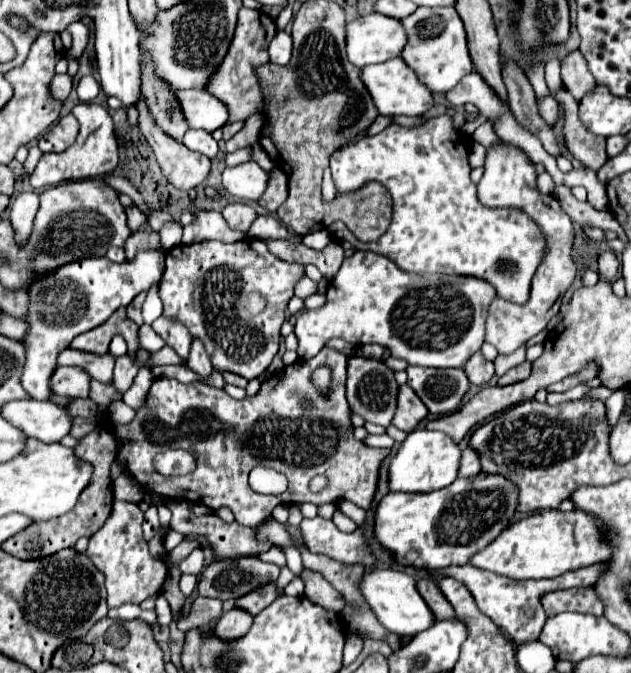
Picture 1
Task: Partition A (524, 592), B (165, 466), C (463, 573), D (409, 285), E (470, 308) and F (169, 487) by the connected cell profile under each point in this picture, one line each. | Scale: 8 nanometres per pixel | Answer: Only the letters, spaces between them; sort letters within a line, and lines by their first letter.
A C
B
D E
F

